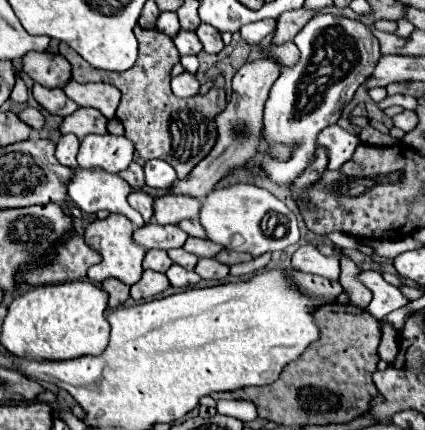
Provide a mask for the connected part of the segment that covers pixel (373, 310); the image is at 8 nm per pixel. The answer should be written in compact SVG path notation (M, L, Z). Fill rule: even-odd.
M365 270L357 274L357 280L363 282L373 294L373 300L370 302L366 310L377 320L383 320L385 314L405 306L409 300L399 292L399 288L387 284L379 272L375 270Z

